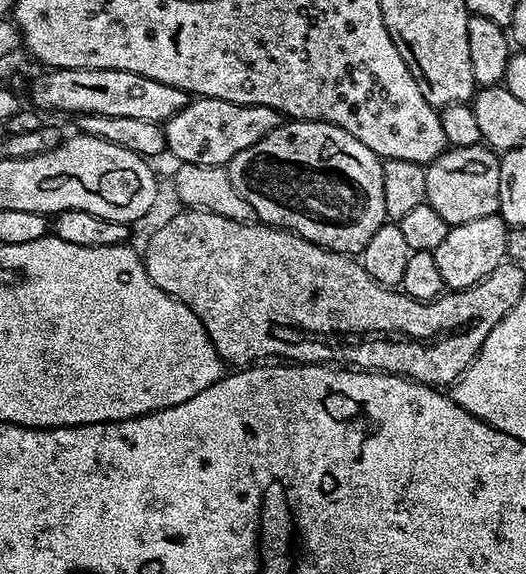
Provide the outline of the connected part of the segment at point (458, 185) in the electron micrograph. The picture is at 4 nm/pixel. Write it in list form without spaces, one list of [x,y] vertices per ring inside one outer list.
[[[482,142],[460,148],[448,147],[426,165],[426,204],[433,206],[448,226],[496,215],[499,210],[499,161],[500,157]]]

